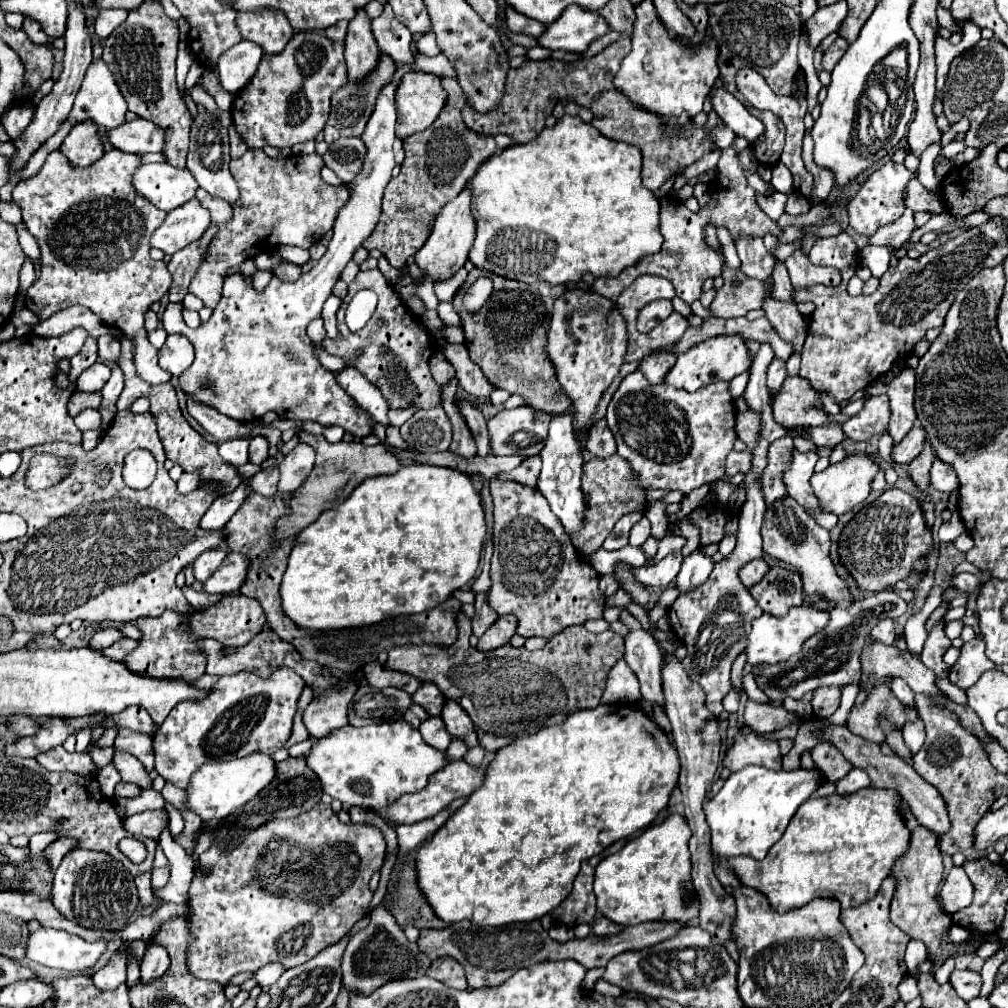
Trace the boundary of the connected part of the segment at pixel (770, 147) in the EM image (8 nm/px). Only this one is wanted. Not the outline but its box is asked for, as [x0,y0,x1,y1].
[750,108,784,166]

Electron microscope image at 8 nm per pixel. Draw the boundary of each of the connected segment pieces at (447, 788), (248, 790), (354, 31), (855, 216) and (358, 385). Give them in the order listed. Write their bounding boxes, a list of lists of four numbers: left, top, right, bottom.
[[386,760,484,824],[186,754,276,822],[346,10,380,80],[848,162,912,236],[334,366,389,426]]

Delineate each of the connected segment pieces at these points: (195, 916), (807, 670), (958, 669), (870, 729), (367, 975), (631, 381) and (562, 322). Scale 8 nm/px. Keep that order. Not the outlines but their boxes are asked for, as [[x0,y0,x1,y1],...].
[[188,802,386,986],[754,592,906,704],[950,638,996,690],[848,682,918,742],[342,904,430,994],[606,370,736,494],[544,288,628,454]]

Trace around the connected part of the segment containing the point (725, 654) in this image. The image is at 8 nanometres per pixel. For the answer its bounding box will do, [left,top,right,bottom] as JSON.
[668,344,786,718]

